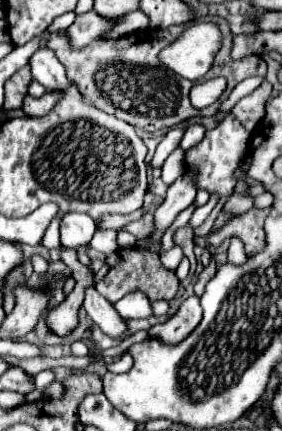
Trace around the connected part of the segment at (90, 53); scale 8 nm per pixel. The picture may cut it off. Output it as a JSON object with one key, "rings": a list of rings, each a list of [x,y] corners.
{"rings":[[[180,27],[146,29],[118,41],[94,41],[80,51],[74,51],[68,45],[64,33],[58,31],[50,35],[48,47],[56,51],[56,57],[66,67],[68,81],[74,83],[86,101],[90,101],[100,111],[106,111],[138,129],[152,133],[180,125],[190,117],[212,117],[220,107],[220,103],[214,103],[214,107],[206,109],[192,107],[188,93],[194,83],[174,75],[174,71],[158,63],[158,51],[172,41],[178,29]]]}

